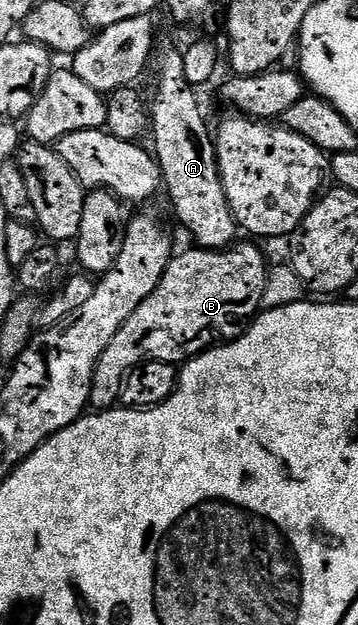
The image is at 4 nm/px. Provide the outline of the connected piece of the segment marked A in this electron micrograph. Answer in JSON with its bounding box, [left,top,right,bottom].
[148,49,240,250]

